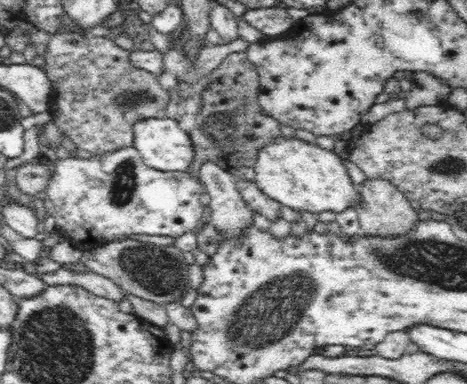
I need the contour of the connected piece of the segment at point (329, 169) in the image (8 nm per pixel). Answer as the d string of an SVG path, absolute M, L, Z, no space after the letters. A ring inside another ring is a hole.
M280 136L270 145L263 146L258 154L256 166L253 167L256 172L255 184L259 190L262 190L269 198L277 201L281 206L290 207L296 211L312 212L319 214L321 212L341 213L347 208L356 208L361 204L361 197L353 184L346 166L342 160L332 151L323 150L317 145L308 144L292 138L284 139Z

